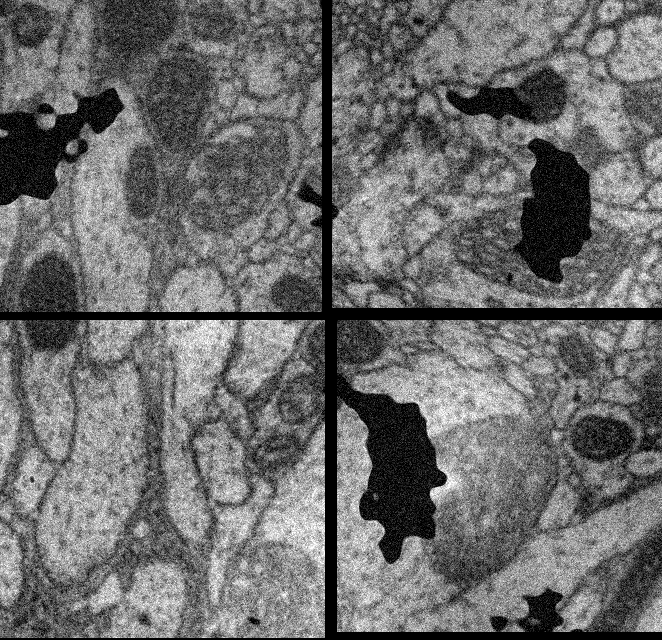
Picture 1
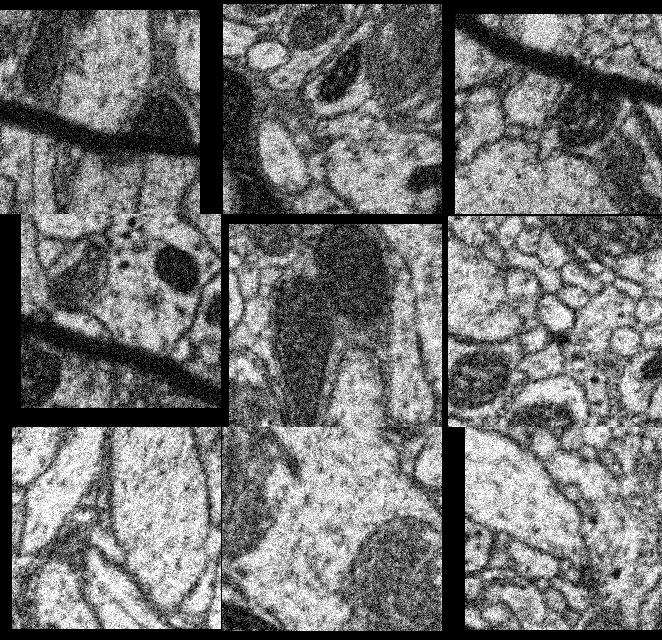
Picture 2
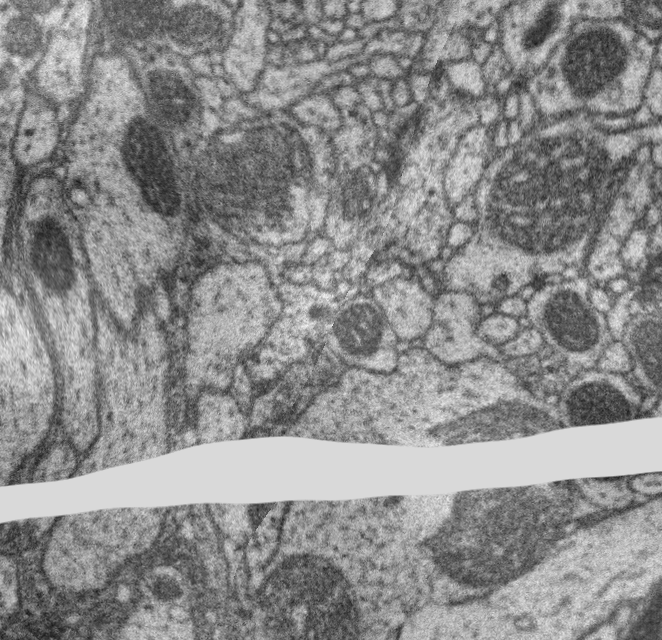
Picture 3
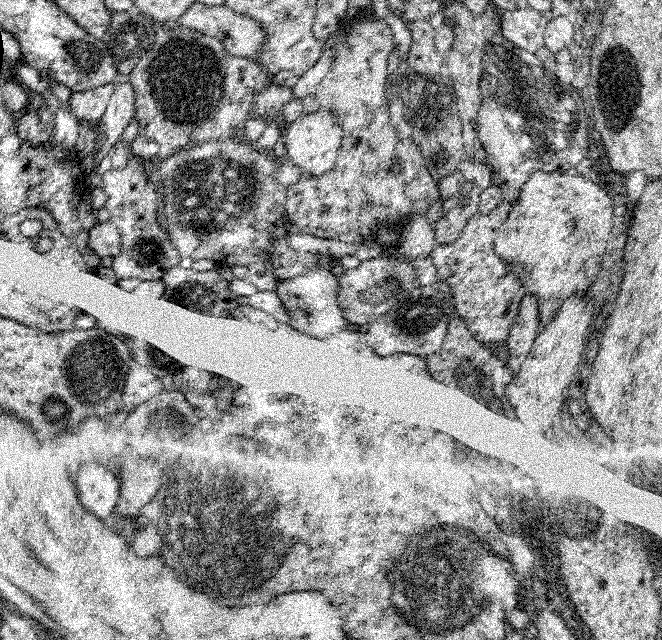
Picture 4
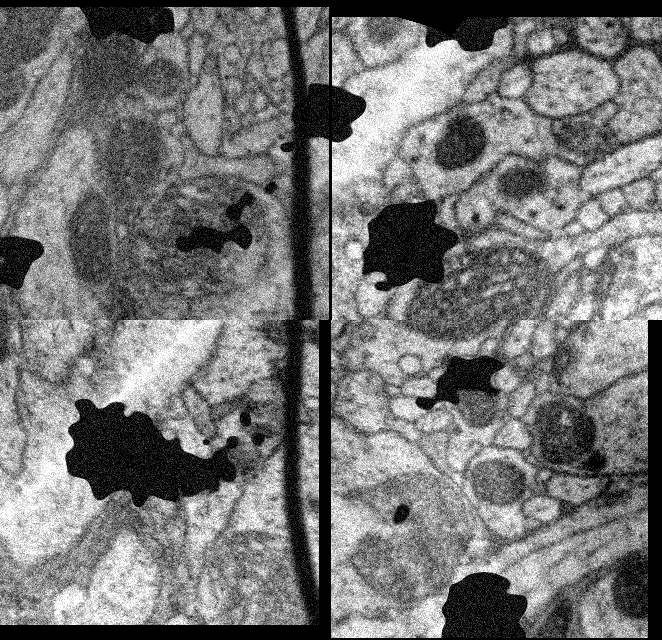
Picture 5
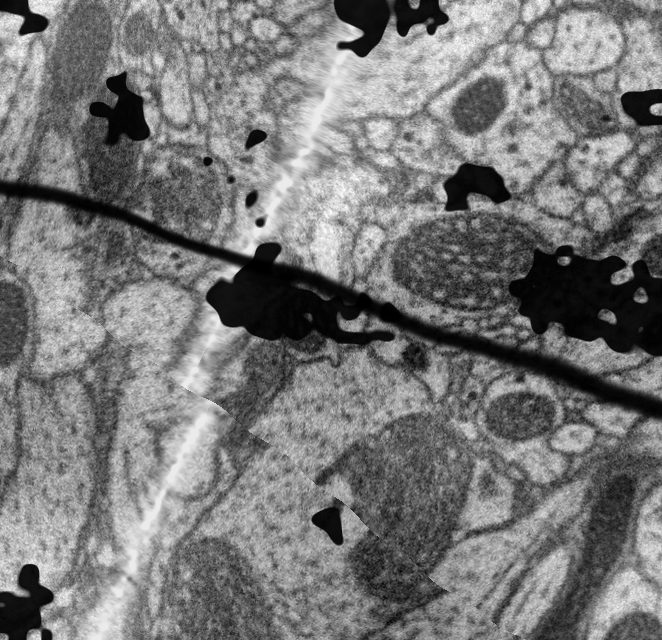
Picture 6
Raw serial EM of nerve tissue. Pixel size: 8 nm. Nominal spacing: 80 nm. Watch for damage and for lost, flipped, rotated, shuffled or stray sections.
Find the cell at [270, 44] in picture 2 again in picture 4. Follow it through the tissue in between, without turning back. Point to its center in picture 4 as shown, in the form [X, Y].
[102, 493]

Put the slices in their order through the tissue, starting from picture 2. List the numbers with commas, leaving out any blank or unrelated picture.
2, 6, 1, 5, 3, 4

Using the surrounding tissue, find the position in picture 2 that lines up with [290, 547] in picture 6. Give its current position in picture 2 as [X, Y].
[330, 514]

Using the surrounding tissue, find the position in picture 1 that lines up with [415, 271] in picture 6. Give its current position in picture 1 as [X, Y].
[478, 260]

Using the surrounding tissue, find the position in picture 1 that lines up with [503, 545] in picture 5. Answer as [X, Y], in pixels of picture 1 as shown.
[590, 504]

